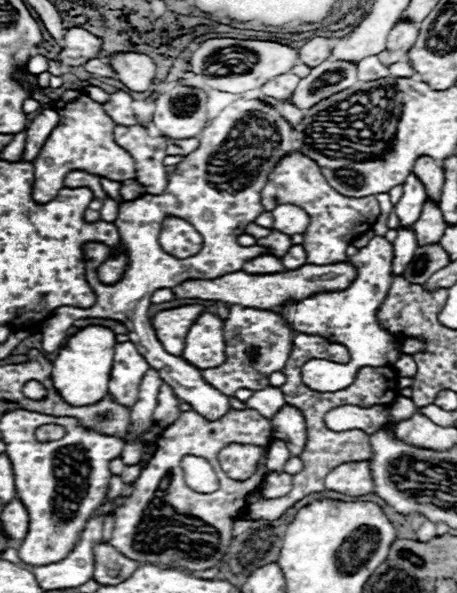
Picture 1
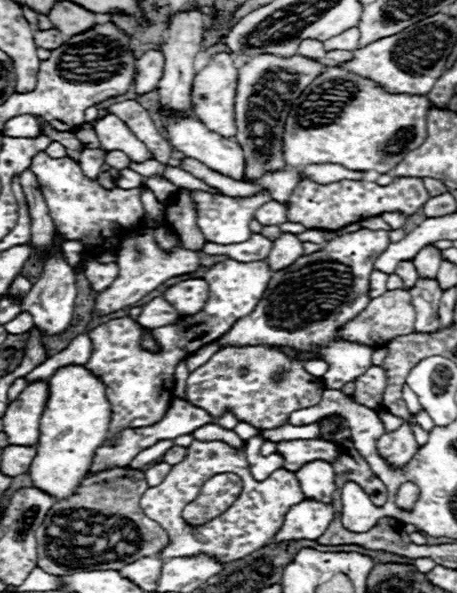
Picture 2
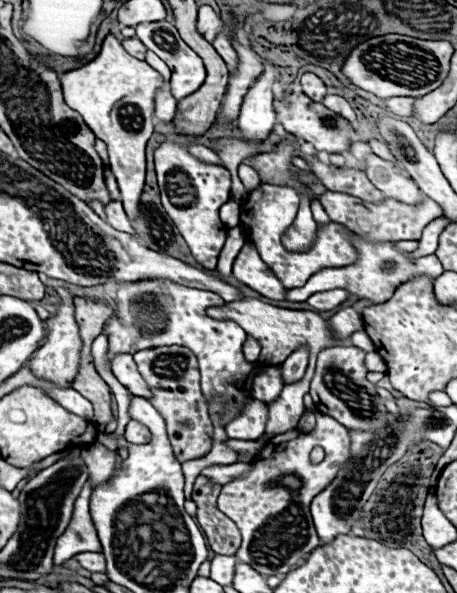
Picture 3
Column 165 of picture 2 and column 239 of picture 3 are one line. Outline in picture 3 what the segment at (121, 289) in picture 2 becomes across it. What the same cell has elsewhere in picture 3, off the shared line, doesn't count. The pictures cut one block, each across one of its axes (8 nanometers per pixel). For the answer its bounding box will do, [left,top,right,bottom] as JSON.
[234,240,286,300]

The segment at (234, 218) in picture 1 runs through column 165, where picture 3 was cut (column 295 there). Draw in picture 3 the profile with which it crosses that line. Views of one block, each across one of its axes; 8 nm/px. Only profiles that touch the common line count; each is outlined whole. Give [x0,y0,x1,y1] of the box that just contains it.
[240,184,358,384]

